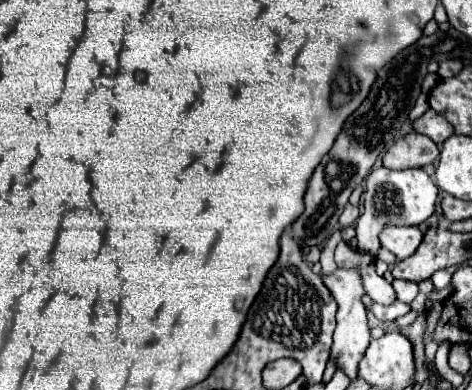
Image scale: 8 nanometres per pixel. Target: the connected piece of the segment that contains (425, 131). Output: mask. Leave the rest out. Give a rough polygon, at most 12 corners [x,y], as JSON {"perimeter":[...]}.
{"perimeter":[[428,109],[414,131],[442,145],[454,133],[446,117]]}

